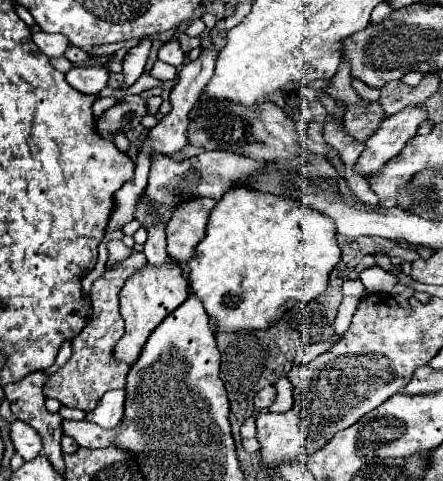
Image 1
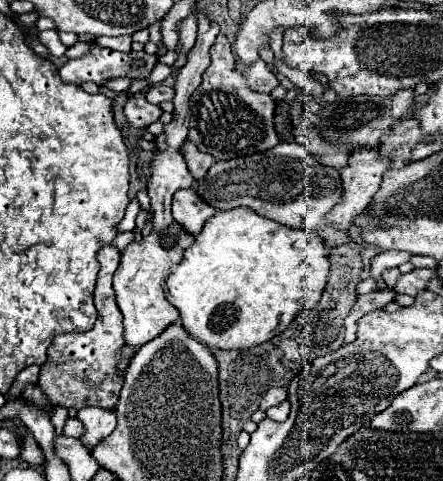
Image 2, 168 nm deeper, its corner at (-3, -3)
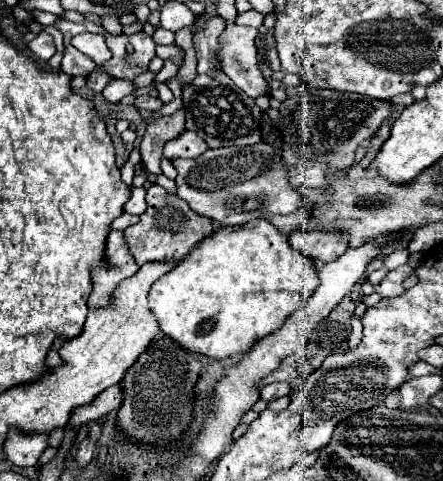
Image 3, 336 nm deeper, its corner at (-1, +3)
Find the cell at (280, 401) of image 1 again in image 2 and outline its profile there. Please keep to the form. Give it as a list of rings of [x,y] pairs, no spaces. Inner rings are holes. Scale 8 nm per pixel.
[[[284,400],[282,404],[278,404],[278,406],[270,408],[270,410],[266,412],[266,416],[268,416],[268,418],[272,418],[272,420],[282,422],[282,420],[286,420],[286,418],[288,418],[288,412],[290,412],[290,402],[288,402],[288,400]]]

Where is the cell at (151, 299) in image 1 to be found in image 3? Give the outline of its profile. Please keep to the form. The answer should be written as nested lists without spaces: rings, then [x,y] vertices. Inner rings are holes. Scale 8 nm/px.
[[[158,184],[148,188],[146,204],[148,208],[140,216],[140,222],[124,230],[124,238],[130,246],[130,252],[140,266],[144,262],[154,262],[154,260],[172,260],[172,258],[182,260],[200,240],[206,238],[206,232],[214,230],[212,220],[192,214],[190,206],[184,200],[176,198],[174,194],[168,194]]]

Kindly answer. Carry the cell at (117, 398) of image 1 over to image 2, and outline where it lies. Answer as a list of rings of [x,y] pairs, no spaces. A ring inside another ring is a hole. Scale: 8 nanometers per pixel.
[[[86,406],[86,408],[78,410],[78,418],[82,420],[82,424],[86,428],[84,438],[82,438],[82,442],[86,442],[86,448],[92,448],[102,438],[112,434],[116,424],[118,424],[118,418],[116,418],[114,410],[94,408],[94,406]]]

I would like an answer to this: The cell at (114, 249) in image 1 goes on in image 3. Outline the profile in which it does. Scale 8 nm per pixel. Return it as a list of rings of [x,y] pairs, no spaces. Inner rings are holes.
[[[122,212],[114,222],[112,222],[112,230],[126,230],[128,226],[136,224],[138,222],[138,216],[132,216],[128,212]]]

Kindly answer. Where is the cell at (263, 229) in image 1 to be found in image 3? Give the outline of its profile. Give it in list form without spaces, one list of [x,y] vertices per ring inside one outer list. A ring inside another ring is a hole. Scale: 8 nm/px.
[[[256,220],[248,226],[242,226],[242,228],[220,228],[216,230],[212,236],[204,238],[204,242],[198,244],[196,250],[192,250],[172,272],[164,274],[160,280],[154,282],[152,290],[150,290],[150,312],[154,314],[154,318],[158,320],[158,326],[160,330],[172,338],[176,344],[180,344],[182,348],[190,350],[190,352],[196,352],[196,354],[204,354],[204,356],[210,356],[210,358],[226,358],[226,356],[234,356],[238,352],[248,352],[258,340],[262,340],[264,336],[276,332],[284,322],[286,318],[296,312],[300,306],[304,306],[304,302],[310,300],[310,296],[314,294],[318,286],[318,278],[316,278],[316,268],[312,262],[308,262],[308,258],[304,258],[302,254],[296,254],[296,250],[288,250],[288,236],[284,234],[276,234],[276,228],[268,222],[268,220]]]

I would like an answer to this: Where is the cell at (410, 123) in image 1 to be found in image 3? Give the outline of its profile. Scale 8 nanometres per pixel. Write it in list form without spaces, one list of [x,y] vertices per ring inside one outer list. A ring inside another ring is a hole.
[[[308,230],[308,234],[292,234],[288,244],[304,254],[312,262],[334,262],[348,248],[348,240],[342,234],[318,234],[318,230]]]

